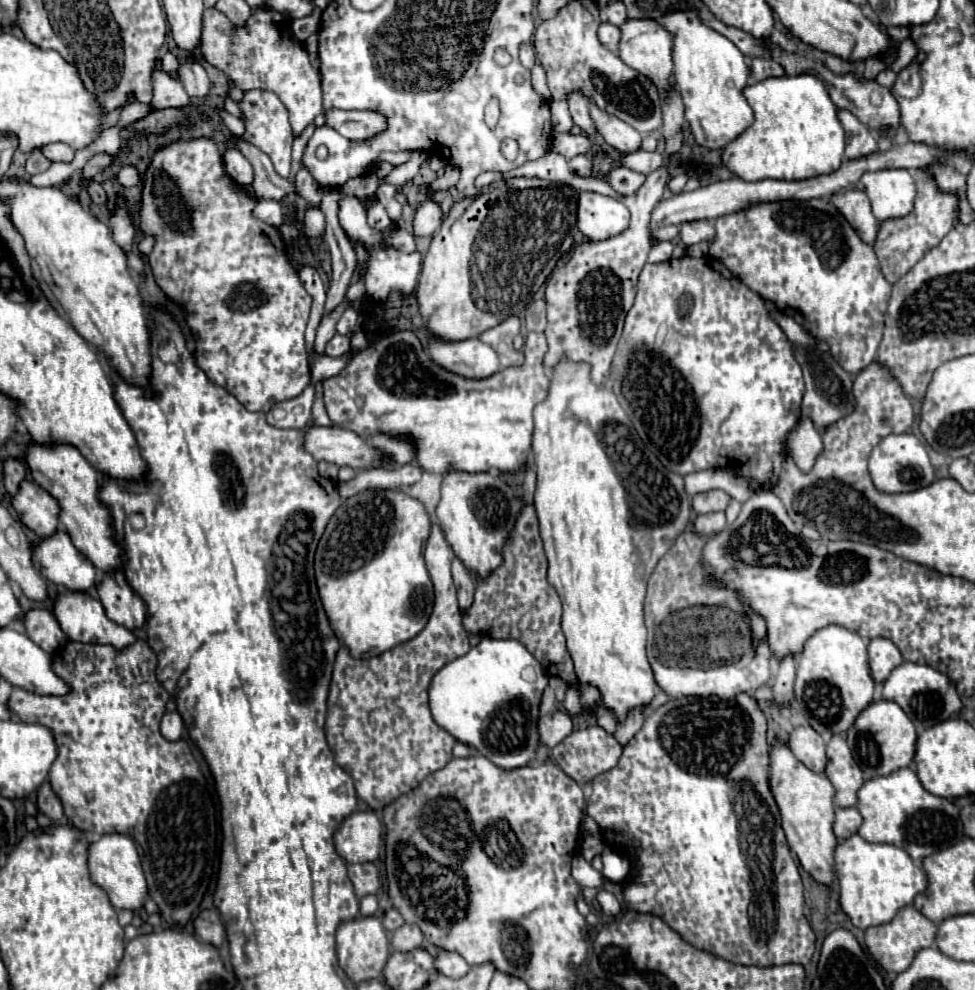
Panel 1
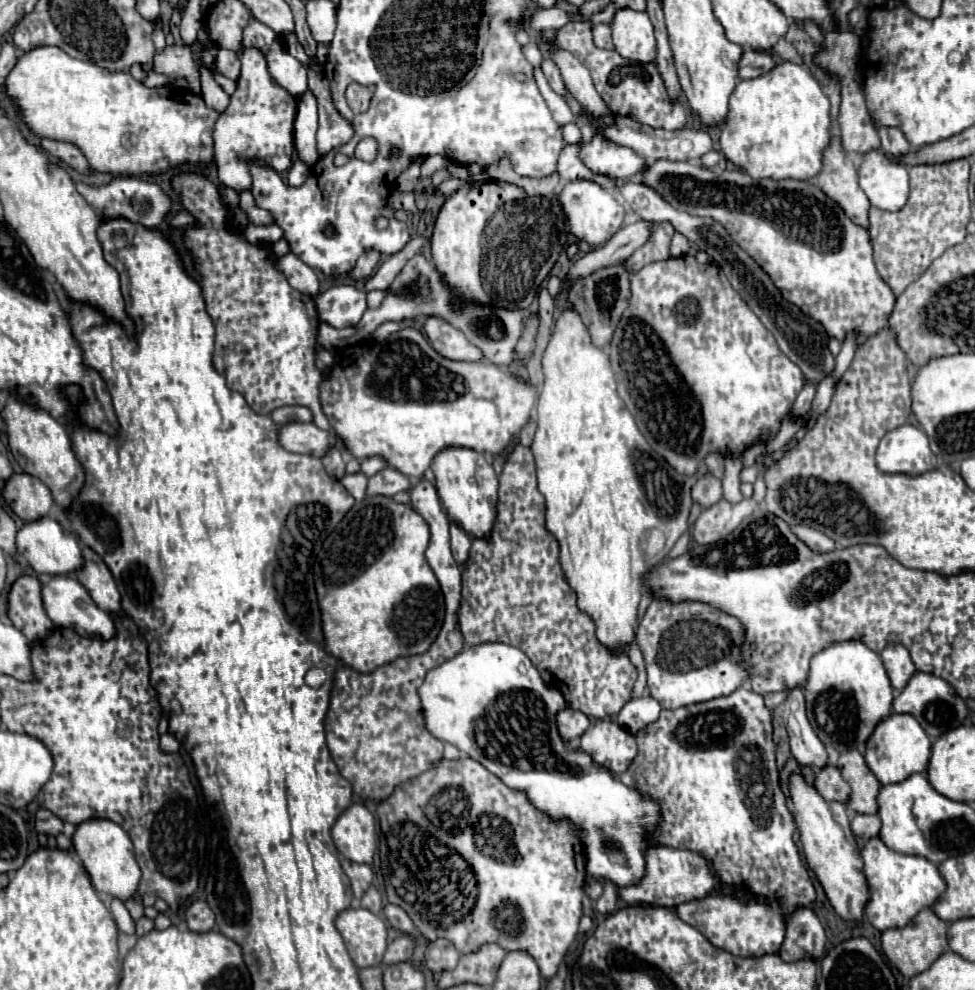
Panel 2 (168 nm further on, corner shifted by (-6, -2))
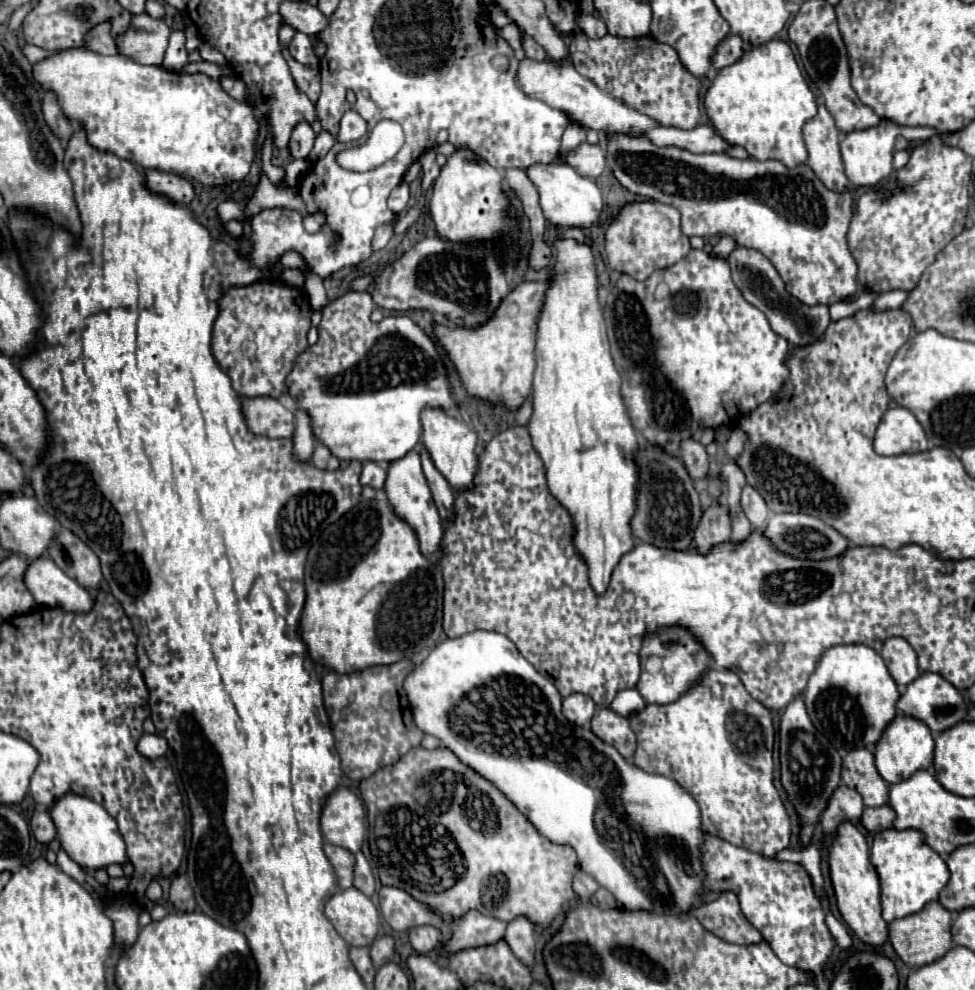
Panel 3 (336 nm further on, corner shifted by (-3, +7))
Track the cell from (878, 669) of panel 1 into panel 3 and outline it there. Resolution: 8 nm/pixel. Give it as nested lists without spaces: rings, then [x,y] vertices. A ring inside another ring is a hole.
[[[891,637],[885,641],[881,649],[881,657],[895,679],[895,683],[903,689],[909,685],[917,675],[919,675],[919,665],[917,665],[917,653],[913,647],[903,639],[903,637]]]

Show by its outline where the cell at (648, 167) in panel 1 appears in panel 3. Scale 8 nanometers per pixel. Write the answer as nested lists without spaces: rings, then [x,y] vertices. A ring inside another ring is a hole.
[[[581,143],[575,151],[571,151],[567,155],[567,163],[571,167],[575,167],[581,175],[585,177],[599,177],[605,169],[605,163],[607,163],[607,155],[605,155],[605,149],[597,143],[597,145],[591,145],[591,143]]]

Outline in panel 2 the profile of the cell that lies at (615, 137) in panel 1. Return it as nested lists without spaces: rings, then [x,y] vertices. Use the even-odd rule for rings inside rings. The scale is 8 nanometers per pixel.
[[[550,42],[550,58],[560,68],[566,90],[582,104],[582,108],[586,108],[590,114],[598,116],[602,124],[610,124],[612,122],[610,108],[604,104],[604,100],[596,92],[590,72],[580,64],[580,60],[576,56],[572,56],[568,50],[556,48],[554,42]]]

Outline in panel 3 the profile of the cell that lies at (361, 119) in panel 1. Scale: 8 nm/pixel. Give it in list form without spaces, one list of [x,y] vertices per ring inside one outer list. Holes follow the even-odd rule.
[[[321,131],[321,133],[317,135],[317,139],[315,139],[315,147],[313,147],[311,155],[309,155],[309,161],[315,163],[317,159],[325,157],[327,151],[333,147],[333,143],[335,143],[335,139],[329,135],[329,131]]]

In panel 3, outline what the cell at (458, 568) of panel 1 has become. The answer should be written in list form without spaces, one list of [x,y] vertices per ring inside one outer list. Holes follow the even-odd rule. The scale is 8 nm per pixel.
[[[425,449],[421,451],[421,461],[423,461],[423,471],[425,471],[425,477],[429,481],[435,505],[439,509],[439,515],[441,515],[443,521],[451,521],[453,519],[455,493],[449,487],[449,483],[445,481],[445,477],[435,469],[435,465],[433,465],[433,461],[431,461],[431,457],[429,457],[429,453]]]

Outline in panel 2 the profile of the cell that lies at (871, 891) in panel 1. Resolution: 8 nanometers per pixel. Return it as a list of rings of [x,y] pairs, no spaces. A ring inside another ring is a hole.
[[[872,838],[862,848],[864,874],[870,886],[870,902],[866,906],[868,922],[880,932],[888,928],[904,928],[922,908],[928,908],[946,890],[946,882],[938,866],[922,856],[904,856],[890,850],[880,838]]]

